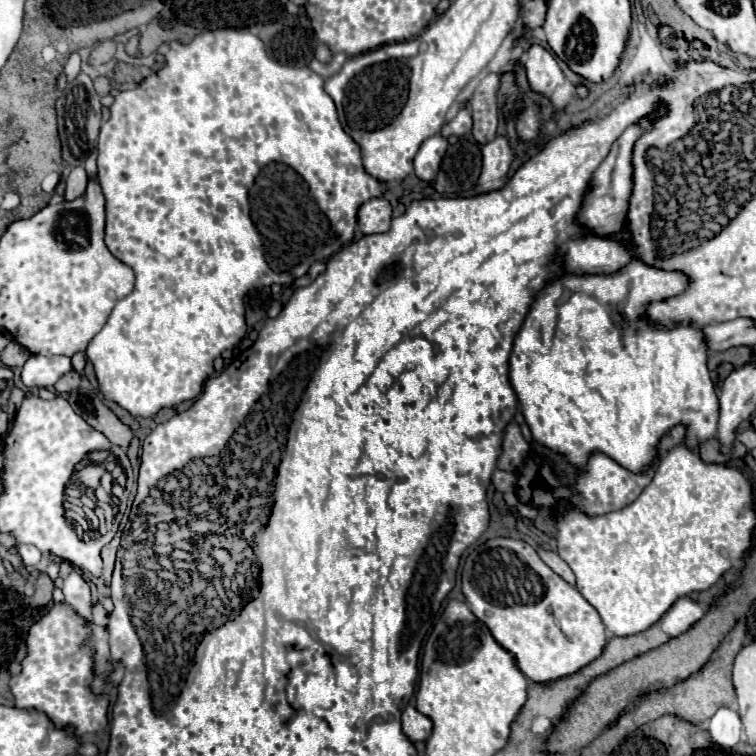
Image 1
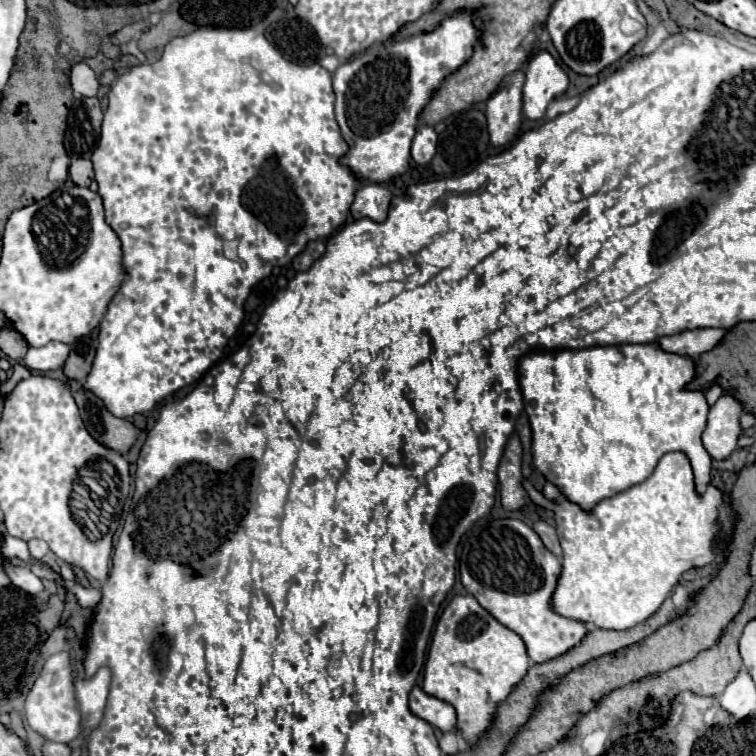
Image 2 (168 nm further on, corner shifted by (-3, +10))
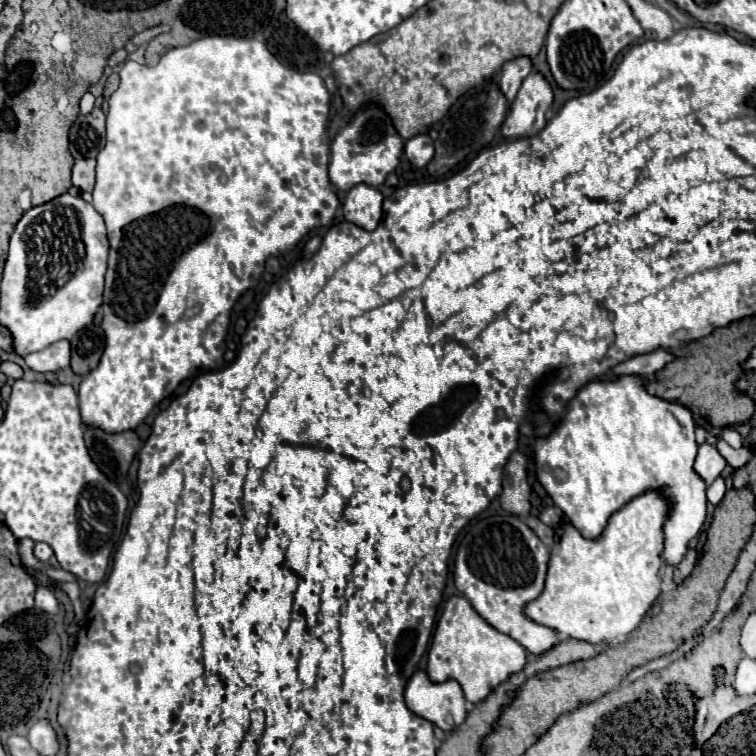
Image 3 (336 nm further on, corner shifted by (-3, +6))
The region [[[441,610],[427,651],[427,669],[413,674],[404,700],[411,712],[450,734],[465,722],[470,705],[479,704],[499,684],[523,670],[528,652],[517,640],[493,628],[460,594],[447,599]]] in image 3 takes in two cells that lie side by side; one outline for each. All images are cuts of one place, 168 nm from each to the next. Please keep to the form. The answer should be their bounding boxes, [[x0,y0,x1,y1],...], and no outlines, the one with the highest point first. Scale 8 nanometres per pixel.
[[427,595,528,704],[404,669,470,734]]

